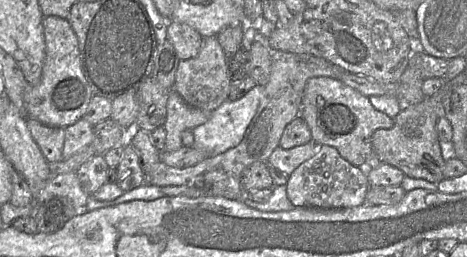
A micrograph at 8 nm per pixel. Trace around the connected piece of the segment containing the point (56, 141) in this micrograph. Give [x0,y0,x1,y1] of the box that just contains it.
[26,118,65,163]

